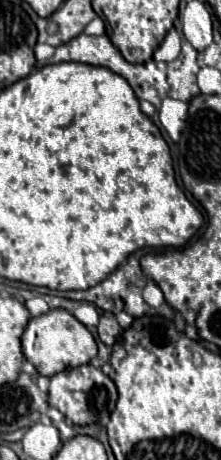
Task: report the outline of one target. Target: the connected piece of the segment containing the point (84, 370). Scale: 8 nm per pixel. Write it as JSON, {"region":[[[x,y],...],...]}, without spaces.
{"region":[[[90,363],[74,367],[74,369],[66,369],[62,373],[56,373],[54,377],[50,377],[48,403],[52,407],[56,407],[74,425],[88,425],[88,423],[106,425],[110,413],[116,407],[116,399],[118,399],[118,393],[116,393],[114,381]]]}

